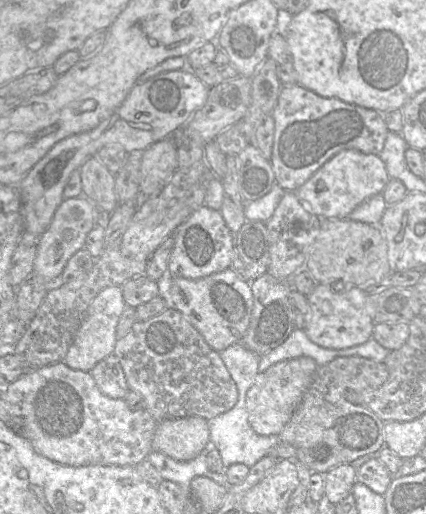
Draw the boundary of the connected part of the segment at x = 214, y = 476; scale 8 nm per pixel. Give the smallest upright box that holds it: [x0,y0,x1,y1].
[146,450,227,488]

